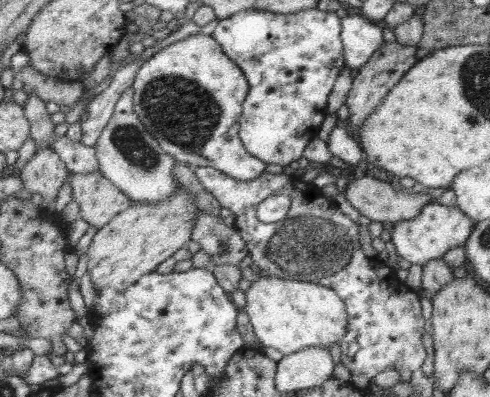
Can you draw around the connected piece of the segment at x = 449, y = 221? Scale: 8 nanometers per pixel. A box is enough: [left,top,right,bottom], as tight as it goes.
[390,201,473,265]

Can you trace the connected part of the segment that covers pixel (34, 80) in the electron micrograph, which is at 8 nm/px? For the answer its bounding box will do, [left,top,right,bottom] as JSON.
[19,64,86,107]

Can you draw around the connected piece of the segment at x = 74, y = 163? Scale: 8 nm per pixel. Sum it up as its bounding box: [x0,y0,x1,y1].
[52,131,101,174]

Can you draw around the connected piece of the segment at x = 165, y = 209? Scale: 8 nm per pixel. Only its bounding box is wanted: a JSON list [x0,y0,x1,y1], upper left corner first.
[85,187,194,291]

